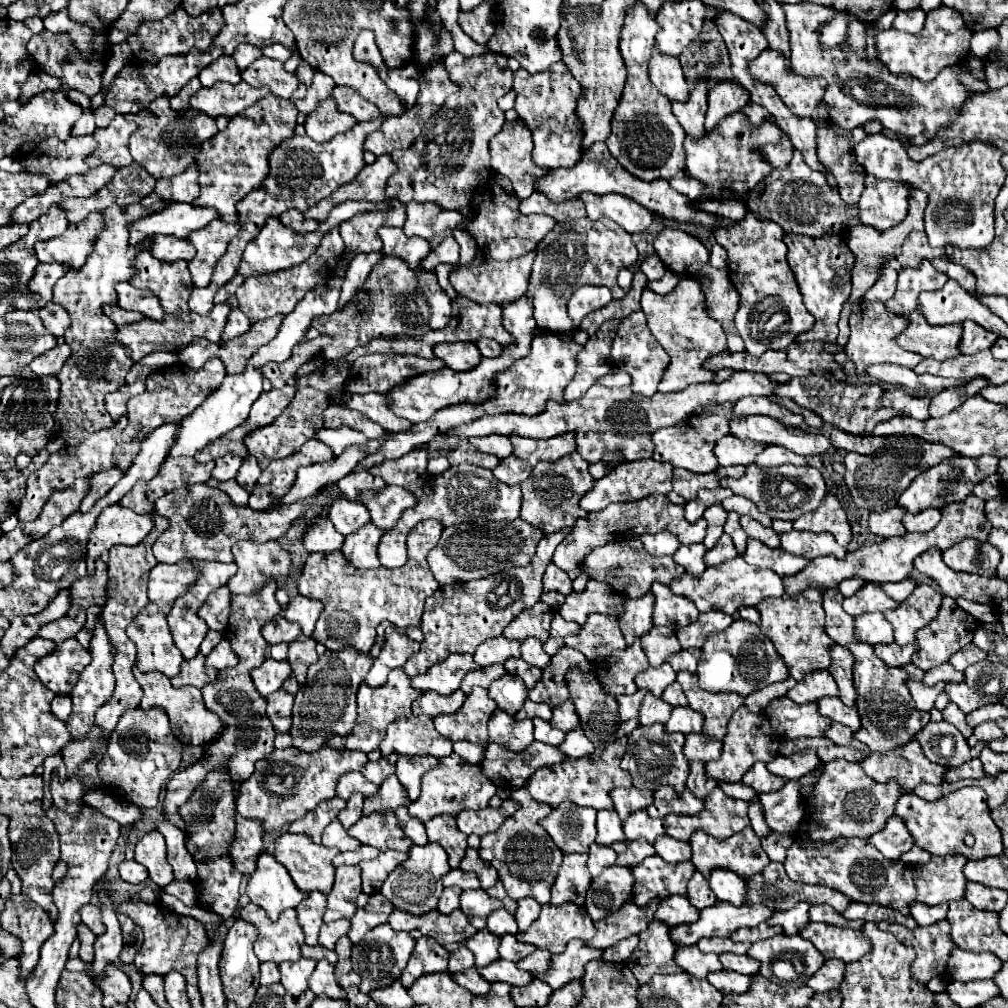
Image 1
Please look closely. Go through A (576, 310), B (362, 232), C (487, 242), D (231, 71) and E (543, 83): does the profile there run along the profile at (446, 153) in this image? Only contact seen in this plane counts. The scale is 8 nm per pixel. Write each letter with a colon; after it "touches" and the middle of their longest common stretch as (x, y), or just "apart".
A: apart
B: touches (398, 201)
C: touches (476, 210)
D: apart
E: touches (513, 81)

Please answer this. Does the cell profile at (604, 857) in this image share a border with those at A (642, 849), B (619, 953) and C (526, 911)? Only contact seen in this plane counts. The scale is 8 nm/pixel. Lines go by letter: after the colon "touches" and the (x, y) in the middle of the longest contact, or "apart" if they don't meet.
A: touches (616, 854)
B: apart
C: apart

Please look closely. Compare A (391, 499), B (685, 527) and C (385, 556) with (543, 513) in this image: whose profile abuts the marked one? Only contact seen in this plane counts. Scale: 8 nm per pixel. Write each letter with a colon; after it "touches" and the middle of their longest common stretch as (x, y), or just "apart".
A: apart
B: touches (577, 519)
C: touches (521, 500)

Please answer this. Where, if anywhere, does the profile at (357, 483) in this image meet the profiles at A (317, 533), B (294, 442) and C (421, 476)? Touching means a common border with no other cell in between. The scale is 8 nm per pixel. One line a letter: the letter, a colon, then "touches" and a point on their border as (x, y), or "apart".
A: apart
B: apart
C: touches (378, 477)

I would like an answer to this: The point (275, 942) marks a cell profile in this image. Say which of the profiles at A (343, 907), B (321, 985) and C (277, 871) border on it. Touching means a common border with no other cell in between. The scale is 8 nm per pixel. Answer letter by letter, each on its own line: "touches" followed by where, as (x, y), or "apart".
A: apart
B: apart
C: touches (266, 912)

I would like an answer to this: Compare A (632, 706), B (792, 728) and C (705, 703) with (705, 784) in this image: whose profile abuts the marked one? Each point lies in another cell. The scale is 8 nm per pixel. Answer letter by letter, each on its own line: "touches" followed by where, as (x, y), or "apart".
A: apart
B: apart
C: apart

